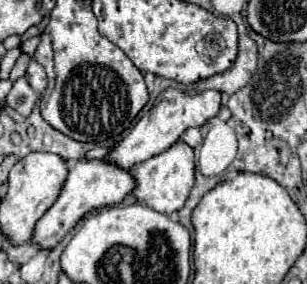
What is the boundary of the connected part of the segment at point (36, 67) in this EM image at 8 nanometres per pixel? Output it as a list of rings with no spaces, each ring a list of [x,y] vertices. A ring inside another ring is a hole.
[[[30,60],[28,70],[26,70],[26,80],[28,80],[28,84],[30,84],[38,94],[42,94],[44,88],[46,88],[46,84],[48,84],[46,72],[44,72],[44,68],[42,68],[36,60]]]

